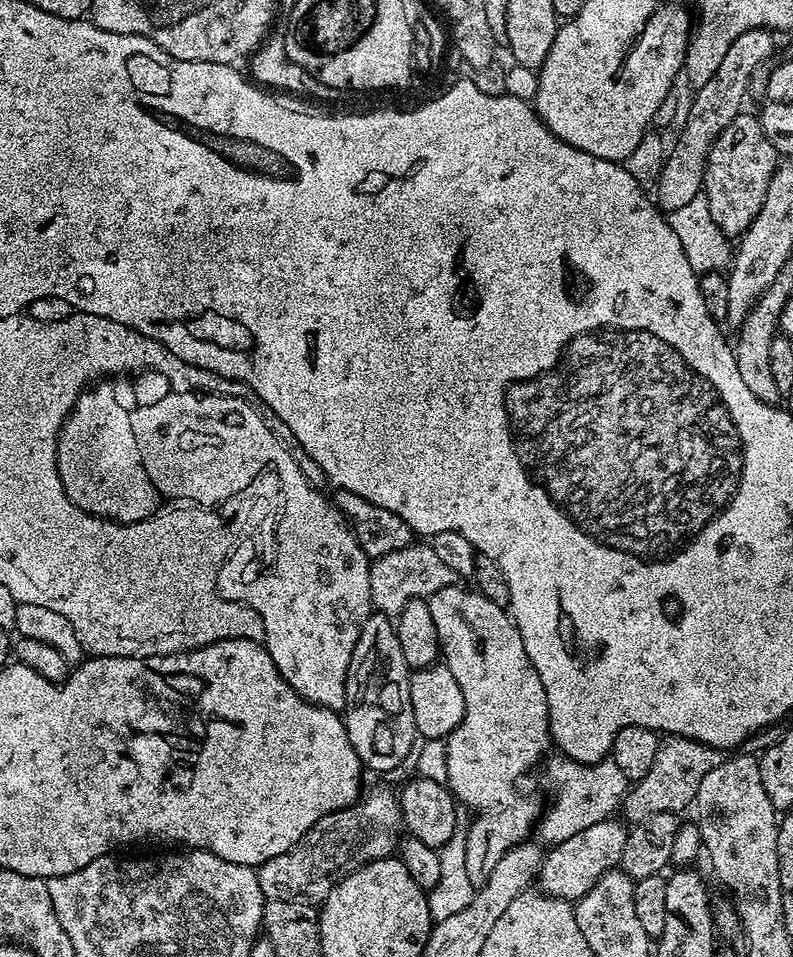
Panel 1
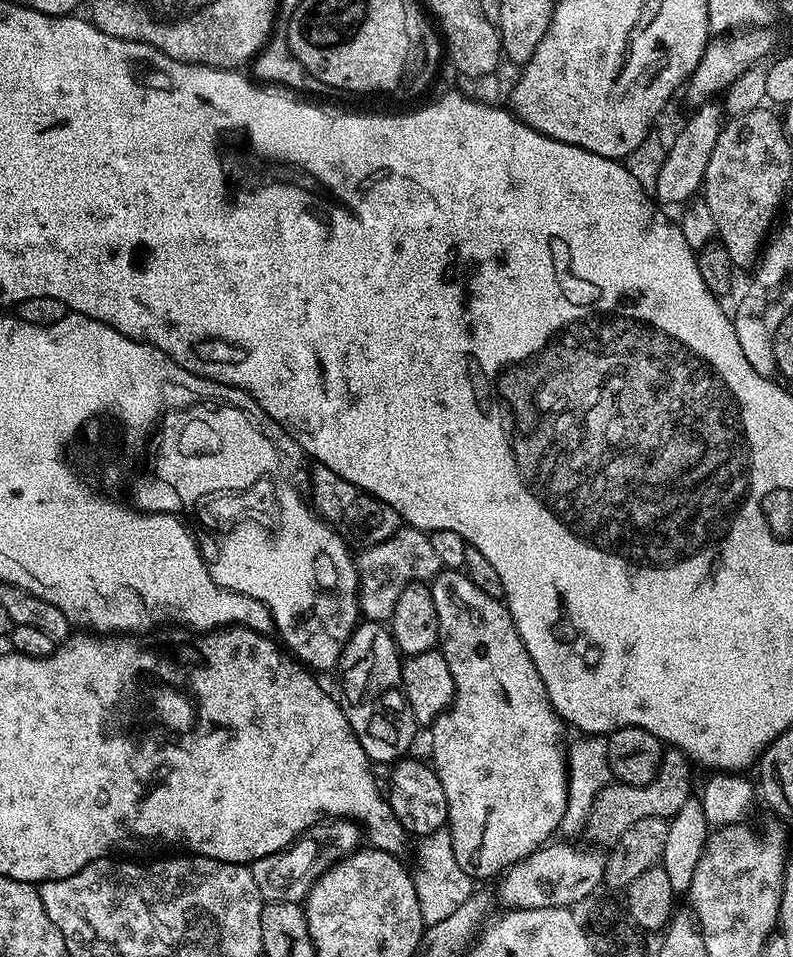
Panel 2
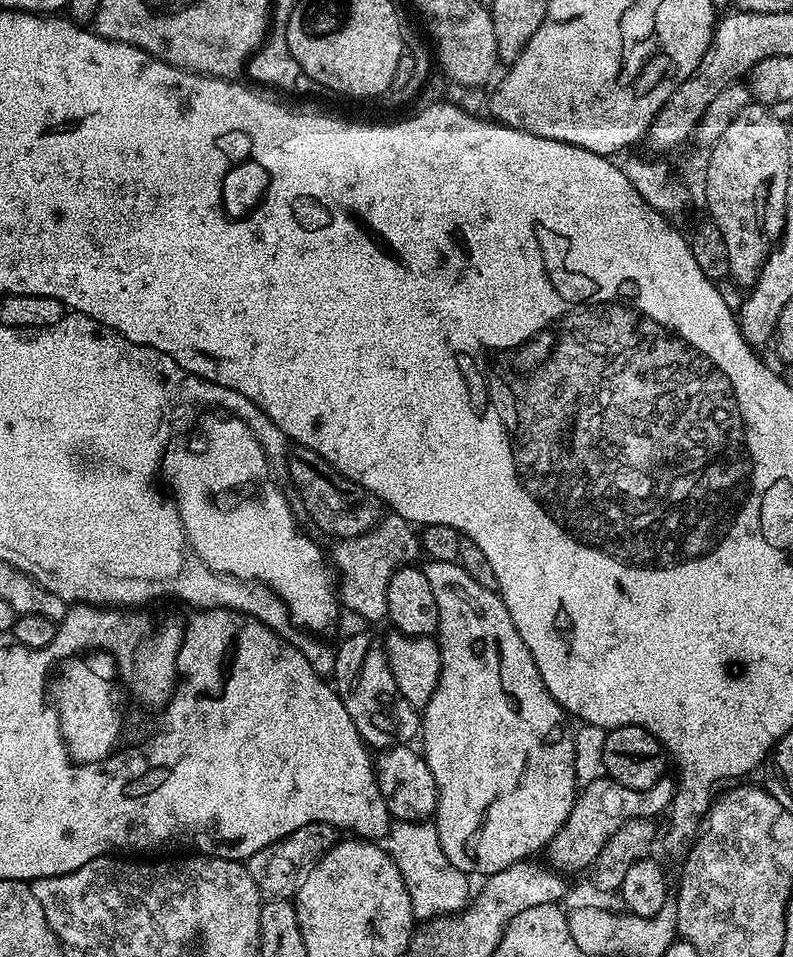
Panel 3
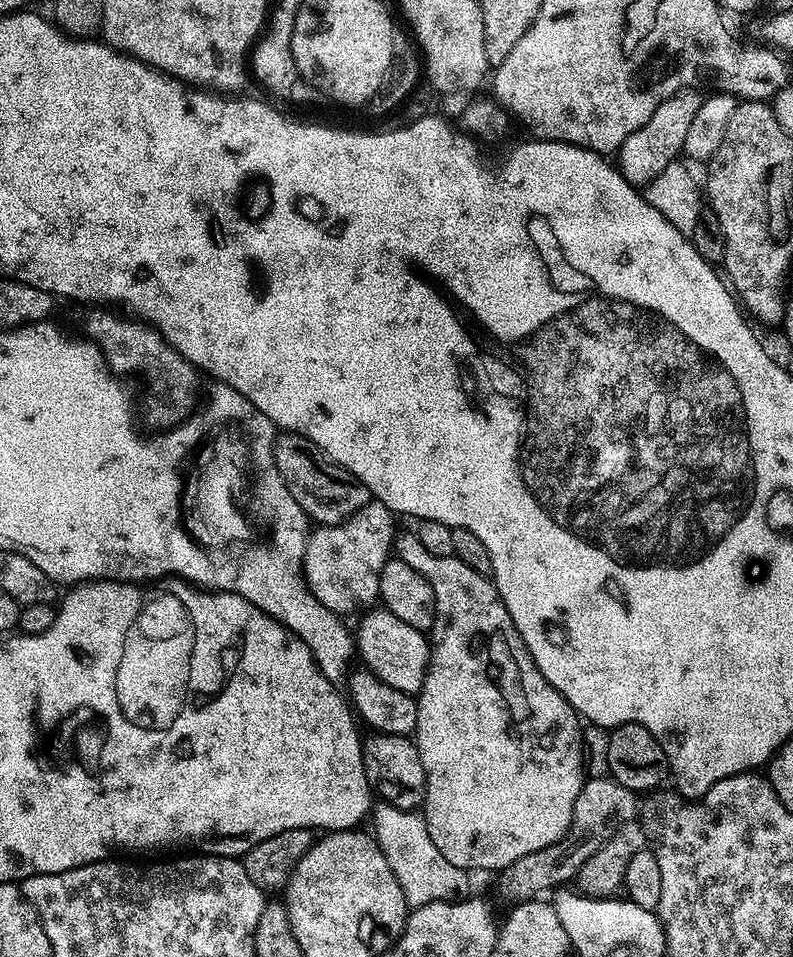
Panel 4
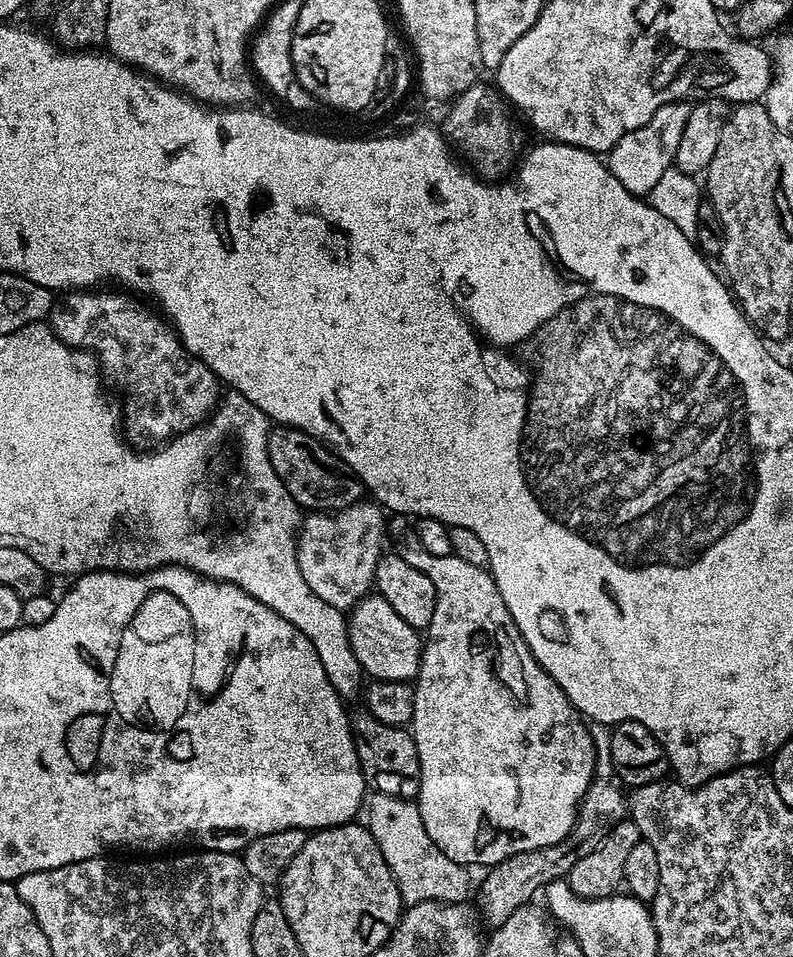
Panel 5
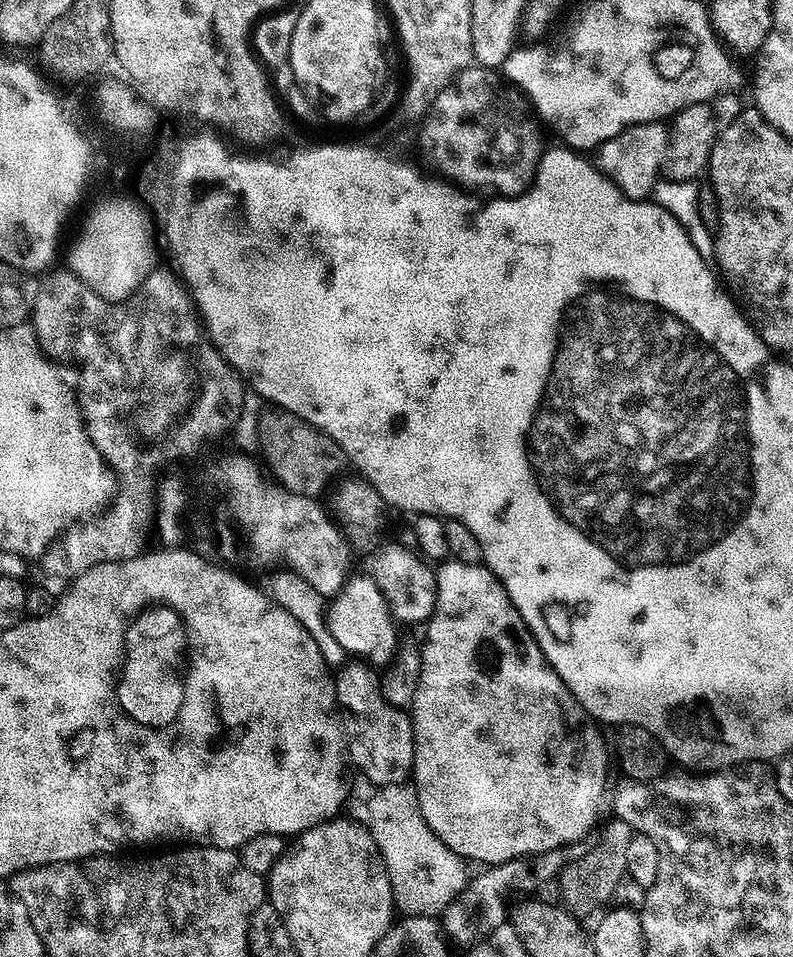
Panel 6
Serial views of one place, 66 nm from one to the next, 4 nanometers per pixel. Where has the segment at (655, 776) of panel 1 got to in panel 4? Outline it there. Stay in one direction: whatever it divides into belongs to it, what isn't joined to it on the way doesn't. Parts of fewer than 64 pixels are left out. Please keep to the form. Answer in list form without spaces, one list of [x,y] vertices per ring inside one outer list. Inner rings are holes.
[[[604,774],[594,777],[593,780],[592,777],[585,779],[574,802],[574,814],[566,834],[558,838],[558,842],[542,846],[542,850],[534,850],[534,854],[526,854],[515,860],[506,870],[509,890],[517,892],[520,898],[536,898],[544,894],[547,888],[556,890],[567,885],[567,880],[575,881],[586,858],[590,858],[594,850],[604,845],[620,829],[621,824],[635,821],[641,808],[637,793],[631,792],[617,780]]]

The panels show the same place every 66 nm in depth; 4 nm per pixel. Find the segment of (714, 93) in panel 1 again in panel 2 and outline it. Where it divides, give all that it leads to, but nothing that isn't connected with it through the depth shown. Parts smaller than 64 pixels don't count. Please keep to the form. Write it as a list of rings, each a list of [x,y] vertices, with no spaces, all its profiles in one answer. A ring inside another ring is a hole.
[[[716,100],[699,105],[686,124],[673,135],[666,158],[663,160],[662,169],[658,172],[654,194],[659,203],[680,204],[692,197],[703,187],[706,167],[710,162],[718,134],[724,125],[723,105]]]

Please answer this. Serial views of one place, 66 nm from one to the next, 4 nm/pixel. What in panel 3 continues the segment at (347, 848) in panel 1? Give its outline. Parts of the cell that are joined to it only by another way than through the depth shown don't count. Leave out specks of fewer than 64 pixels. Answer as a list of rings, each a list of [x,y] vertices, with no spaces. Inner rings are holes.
[[[307,824],[283,836],[278,842],[266,846],[248,857],[246,867],[254,886],[258,886],[261,897],[270,900],[292,900],[304,879],[330,849],[338,842],[337,829],[331,824]]]

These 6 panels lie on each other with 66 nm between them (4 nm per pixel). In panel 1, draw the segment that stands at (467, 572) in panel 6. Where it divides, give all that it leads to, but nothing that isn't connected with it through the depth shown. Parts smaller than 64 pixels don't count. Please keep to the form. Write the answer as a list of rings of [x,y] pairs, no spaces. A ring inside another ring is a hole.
[[[460,587],[438,590],[427,597],[427,602],[434,626],[438,626],[442,662],[450,674],[454,674],[454,682],[462,686],[464,717],[446,737],[446,787],[463,807],[465,804],[470,811],[476,812],[476,817],[471,817],[465,838],[468,879],[476,891],[486,886],[502,854],[509,852],[515,844],[525,843],[531,837],[528,835],[532,827],[537,827],[536,804],[530,797],[516,792],[516,783],[536,763],[540,764],[545,759],[544,751],[550,748],[550,733],[546,690],[542,686],[542,678],[538,678],[538,670],[534,670],[534,662],[530,662],[530,654],[526,654],[522,634],[518,634],[511,615],[502,606],[490,602],[490,598],[481,592],[471,587]]]

